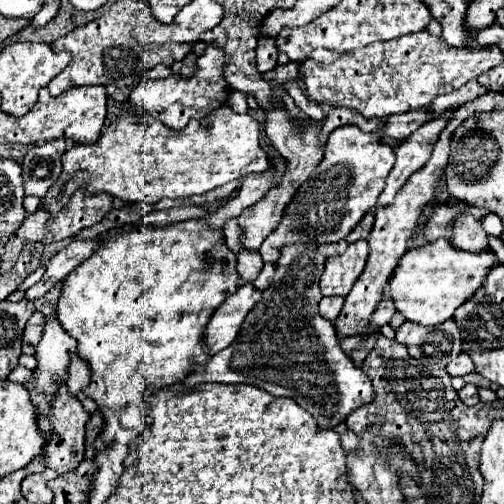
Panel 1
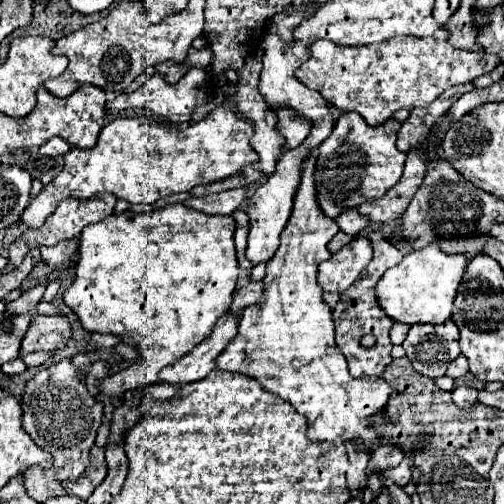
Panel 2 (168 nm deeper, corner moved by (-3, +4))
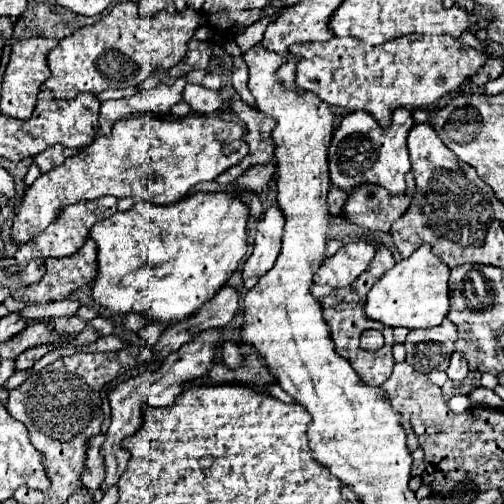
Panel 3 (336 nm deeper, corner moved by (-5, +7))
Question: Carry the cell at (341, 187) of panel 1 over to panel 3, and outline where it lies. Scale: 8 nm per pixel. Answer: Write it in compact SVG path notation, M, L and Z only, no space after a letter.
M398 108L394 112L390 128L380 128L376 118L366 112L352 112L344 116L340 128L334 132L328 150L330 152L328 166L330 166L332 182L346 192L368 182L386 188L390 194L402 194L406 190L404 174L410 170L406 138L412 126L414 126L414 118L412 118L412 110L408 108Z

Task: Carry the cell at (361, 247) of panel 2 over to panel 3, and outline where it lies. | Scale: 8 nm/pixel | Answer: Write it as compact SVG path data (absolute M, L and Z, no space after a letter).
M366 242L344 244L334 256L326 258L314 274L314 284L328 284L332 288L350 286L372 262L374 246Z

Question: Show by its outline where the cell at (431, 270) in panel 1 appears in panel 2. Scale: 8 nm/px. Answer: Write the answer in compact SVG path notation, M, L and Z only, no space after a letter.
M430 243L420 251L408 253L398 265L388 269L376 285L376 295L380 307L386 311L388 317L400 323L444 323L452 317L454 297L458 293L460 279L464 277L468 265L466 255L448 255Z

